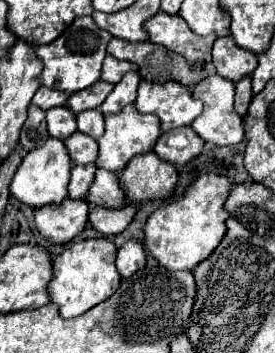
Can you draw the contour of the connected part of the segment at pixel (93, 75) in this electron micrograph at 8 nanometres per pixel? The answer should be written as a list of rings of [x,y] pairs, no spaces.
[[[91,16],[75,18],[71,28],[67,28],[67,32],[63,32],[57,40],[37,48],[37,56],[45,64],[45,68],[41,72],[43,86],[53,88],[53,90],[63,90],[67,94],[73,94],[77,90],[85,90],[85,88],[93,86],[101,78],[101,64],[103,64],[103,58],[107,54],[107,50],[105,50],[107,42],[111,38],[113,36],[109,32],[101,30],[93,22]]]

